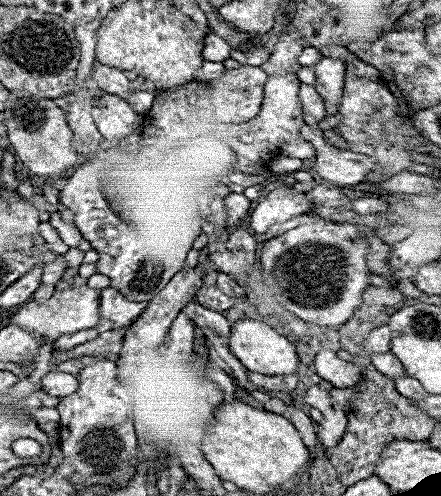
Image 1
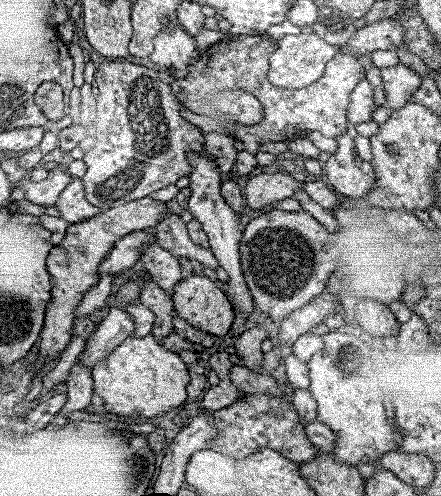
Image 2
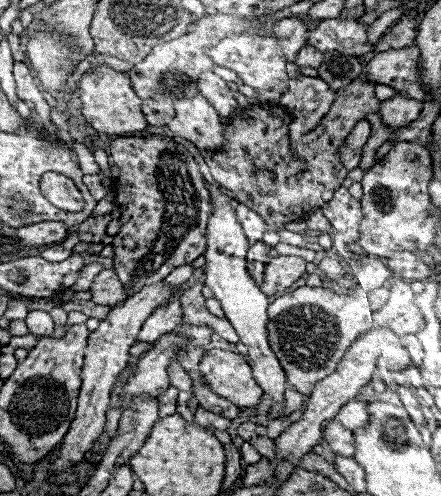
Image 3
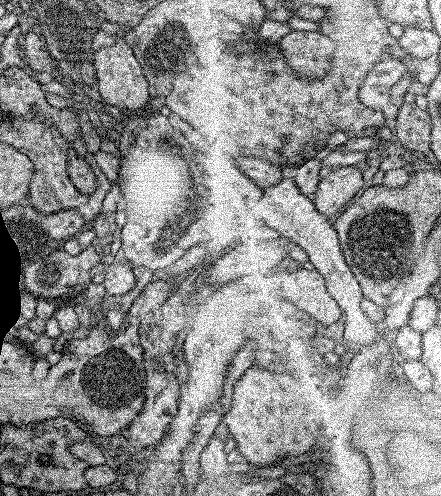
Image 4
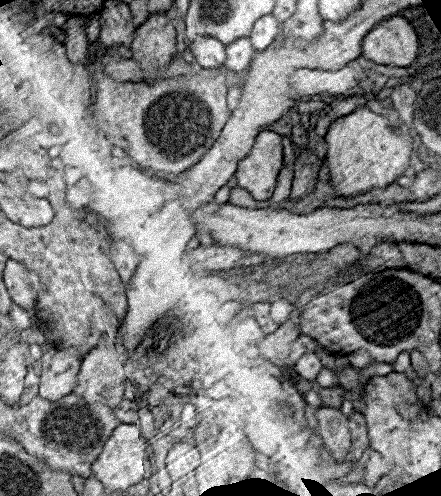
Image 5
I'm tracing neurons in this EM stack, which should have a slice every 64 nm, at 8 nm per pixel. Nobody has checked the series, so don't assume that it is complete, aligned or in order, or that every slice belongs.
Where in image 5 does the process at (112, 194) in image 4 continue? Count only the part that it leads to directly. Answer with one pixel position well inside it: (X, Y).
(219, 389)

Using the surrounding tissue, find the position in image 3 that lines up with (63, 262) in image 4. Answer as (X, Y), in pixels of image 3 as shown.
(36, 267)

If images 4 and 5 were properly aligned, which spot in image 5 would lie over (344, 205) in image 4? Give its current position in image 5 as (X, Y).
(149, 177)

